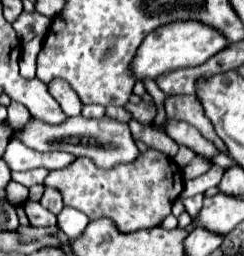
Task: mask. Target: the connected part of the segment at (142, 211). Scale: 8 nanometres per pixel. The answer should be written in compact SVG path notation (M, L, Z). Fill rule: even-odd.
M149 149L147 153L141 153L133 165L123 165L121 169L109 171L97 169L87 157L77 157L71 165L49 171L45 185L59 189L65 205L85 213L89 219L109 217L115 221L117 229L131 233L137 229L157 227L161 219L171 213L171 205L183 191L183 177L171 157Z

